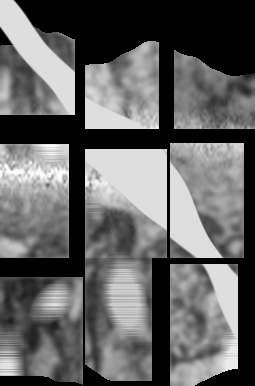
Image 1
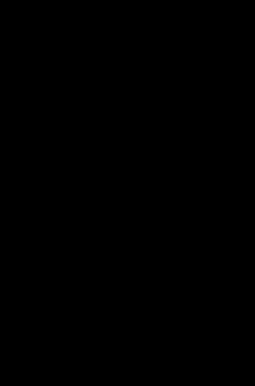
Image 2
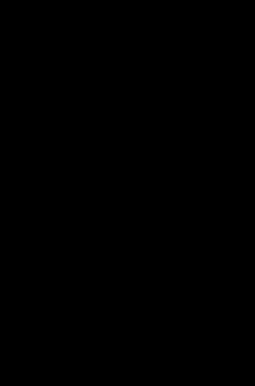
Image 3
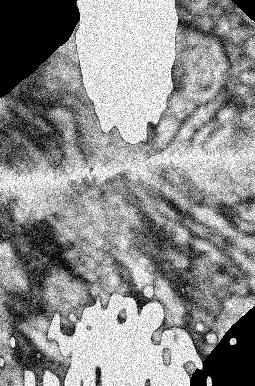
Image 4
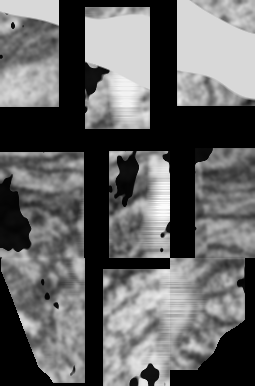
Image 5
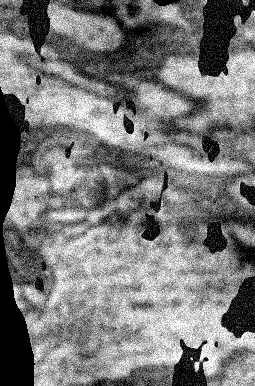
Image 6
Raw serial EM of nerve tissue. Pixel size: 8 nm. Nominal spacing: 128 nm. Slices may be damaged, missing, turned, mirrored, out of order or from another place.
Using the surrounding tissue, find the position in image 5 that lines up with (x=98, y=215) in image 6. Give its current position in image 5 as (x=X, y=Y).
(x=109, y=273)

